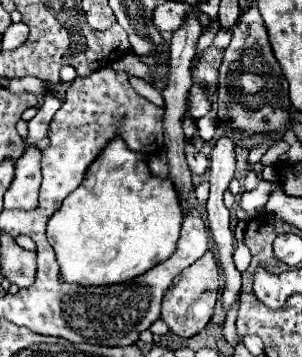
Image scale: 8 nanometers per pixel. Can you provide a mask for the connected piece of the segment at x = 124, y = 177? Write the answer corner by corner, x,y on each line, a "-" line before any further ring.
114,136
100,156
88,166
82,184
62,202
58,214
48,222
48,240
56,250
56,260
62,278
74,284
120,284
144,274
148,268
160,264
176,250
180,224
184,218
180,198
170,178
158,178
150,172
148,162
138,152
126,148
124,140

